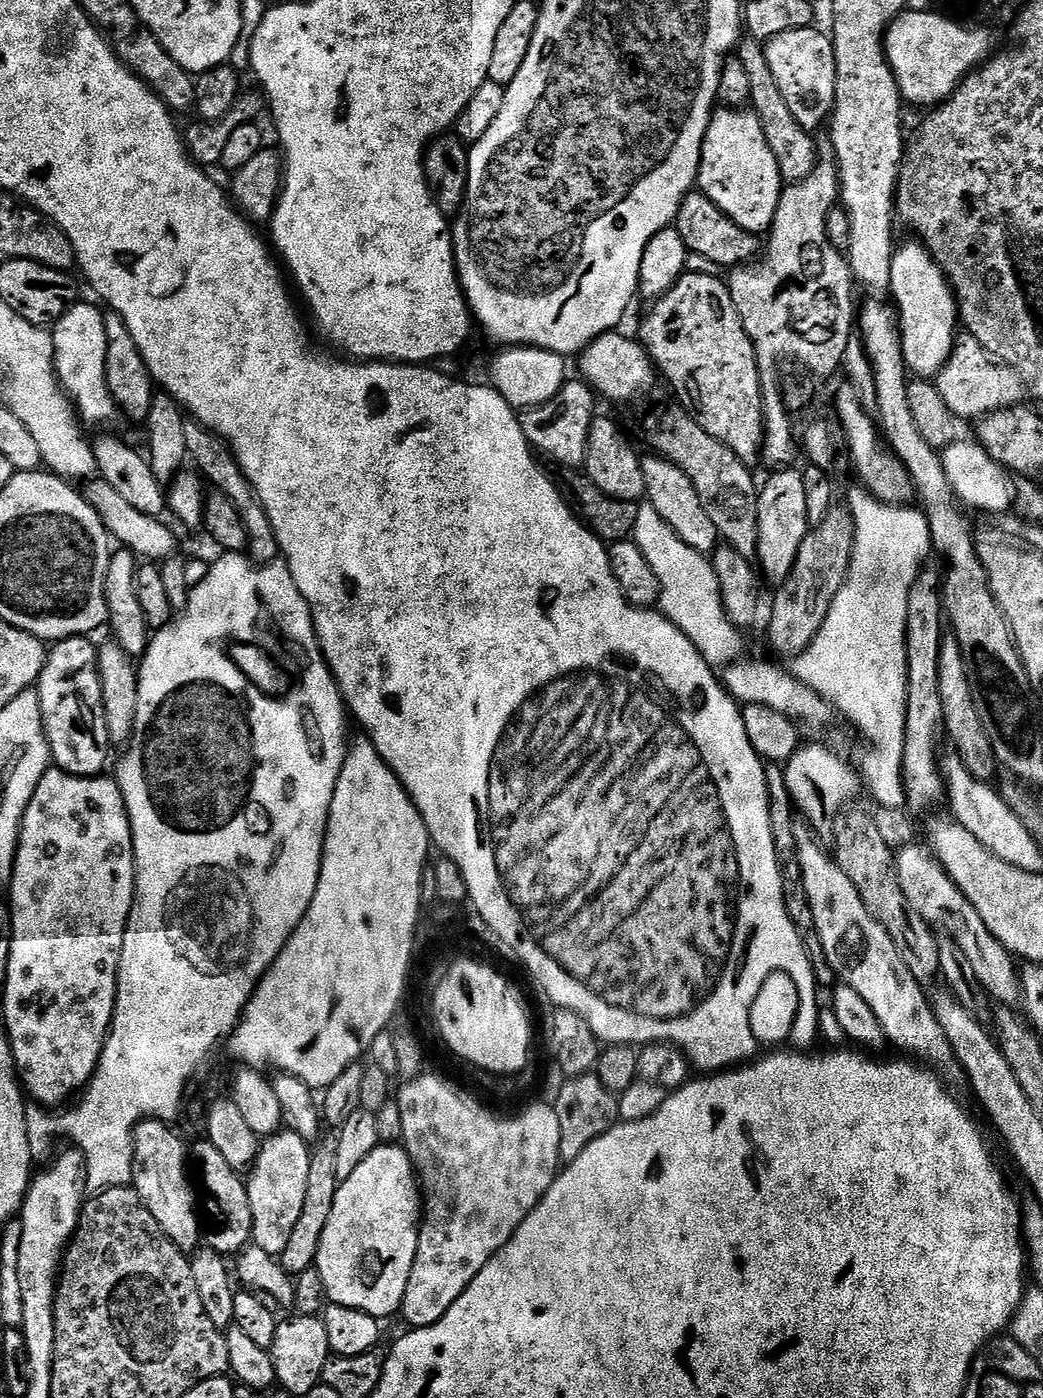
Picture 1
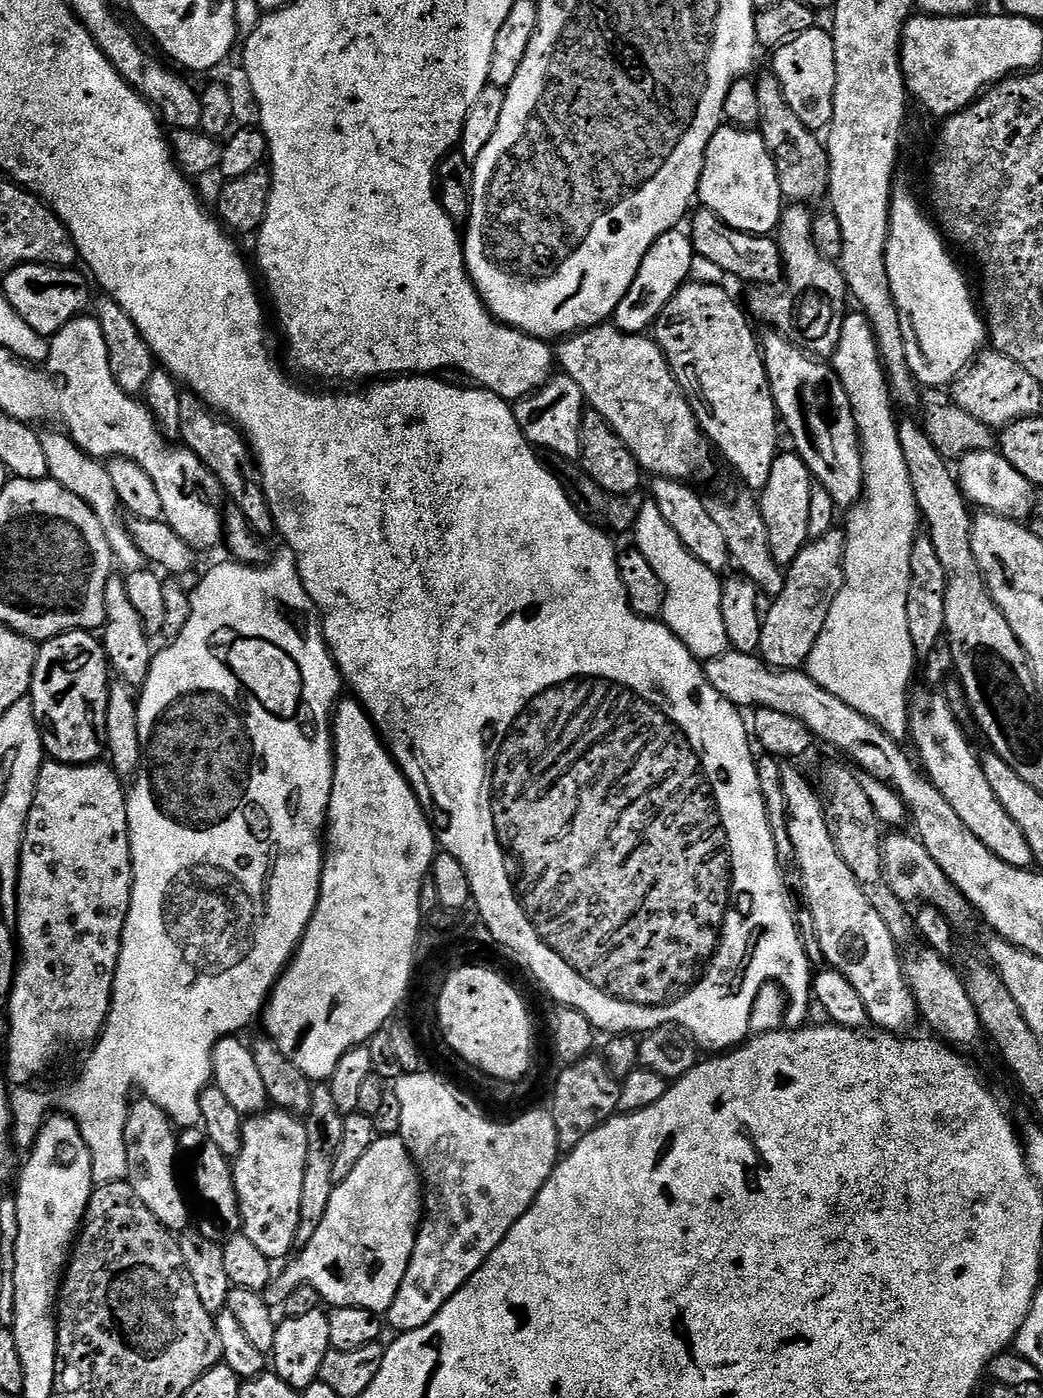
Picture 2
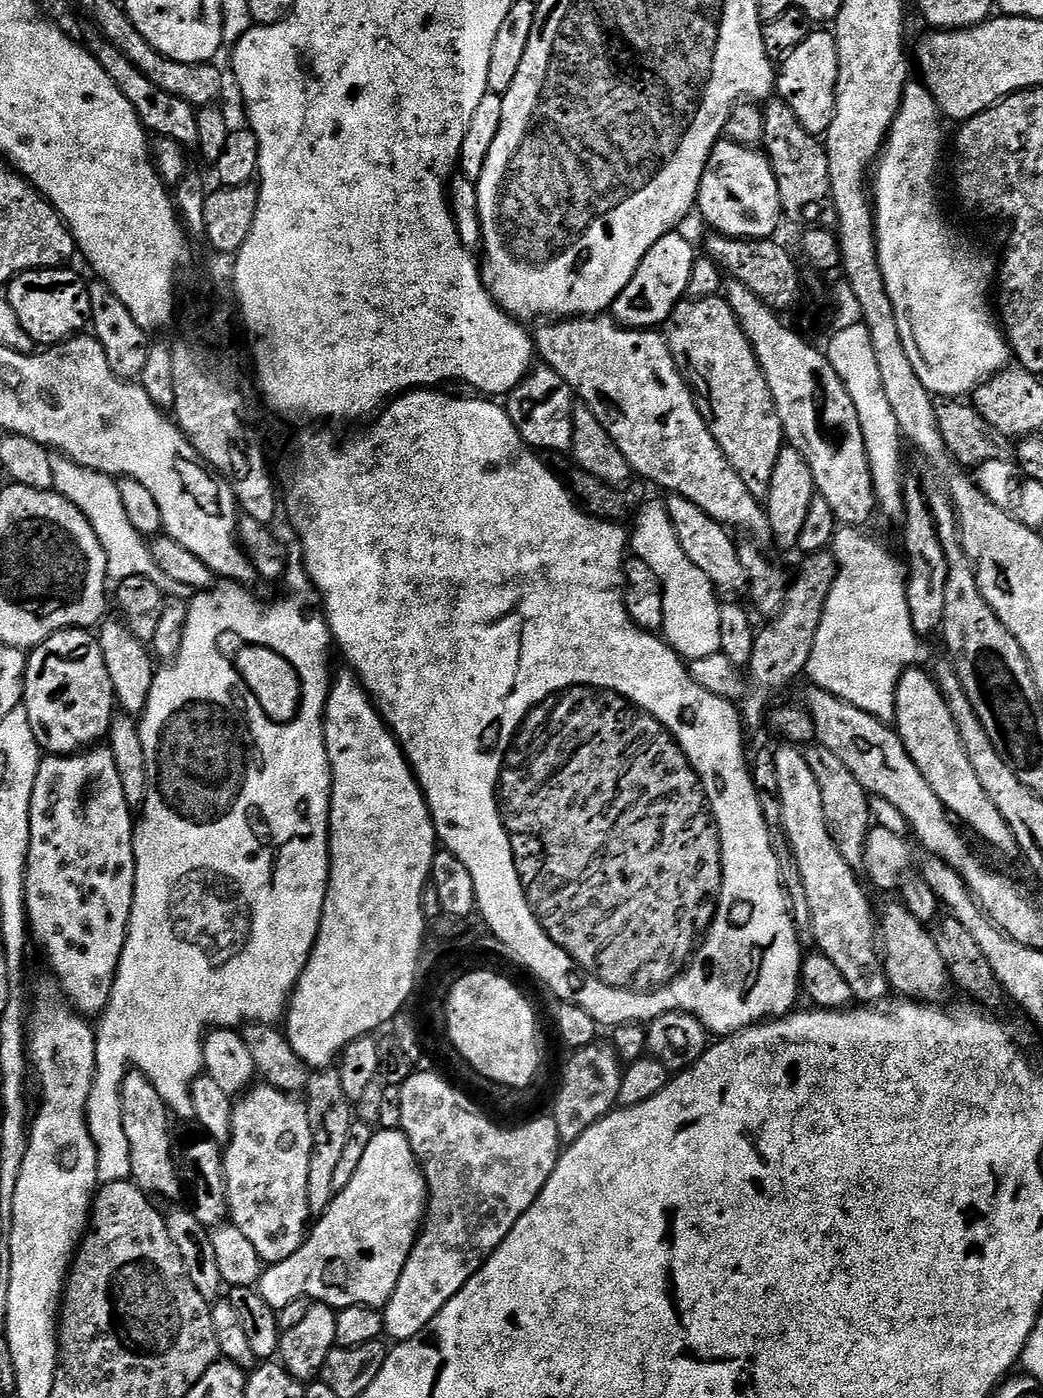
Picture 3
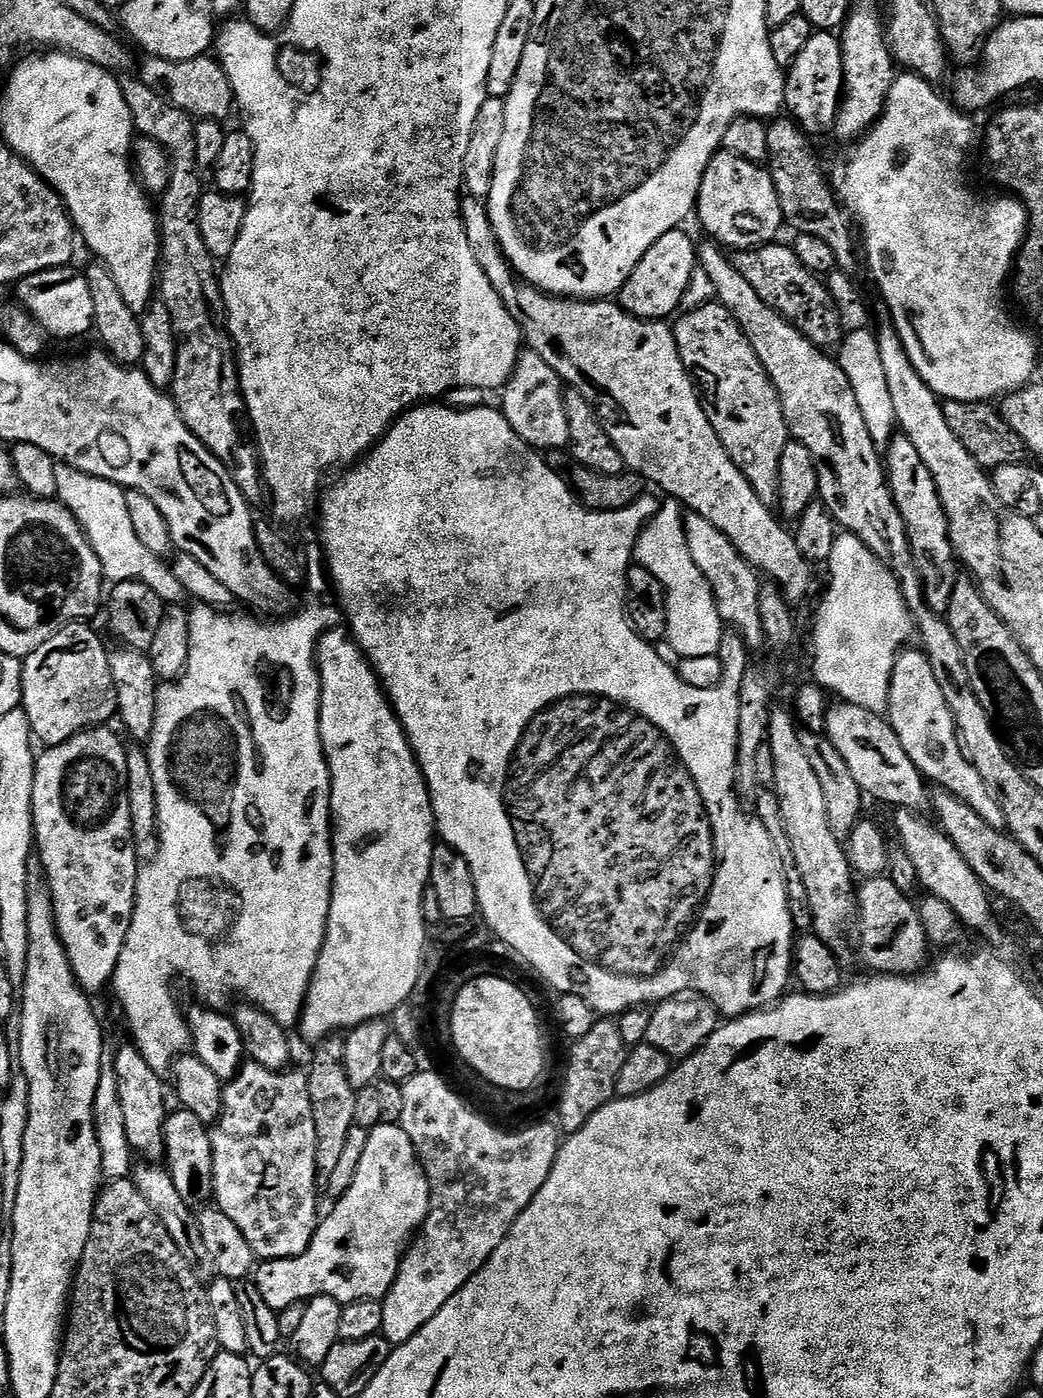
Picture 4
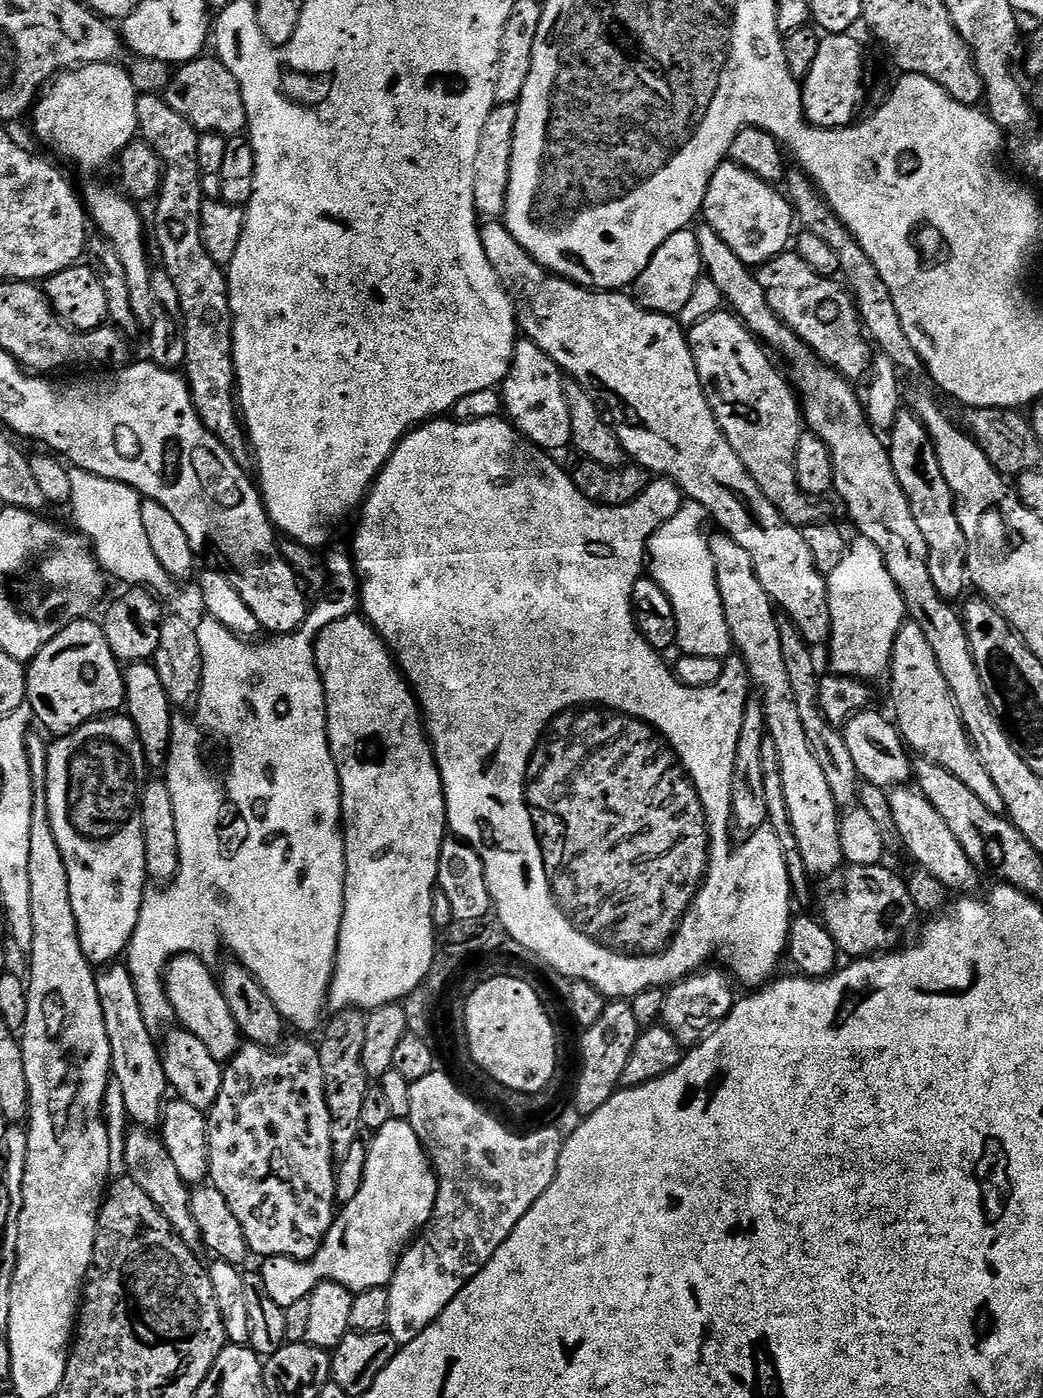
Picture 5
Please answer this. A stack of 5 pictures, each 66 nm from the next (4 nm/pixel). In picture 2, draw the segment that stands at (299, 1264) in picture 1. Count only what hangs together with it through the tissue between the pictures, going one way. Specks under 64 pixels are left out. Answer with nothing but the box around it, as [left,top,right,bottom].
[296,1082,345,1246]

